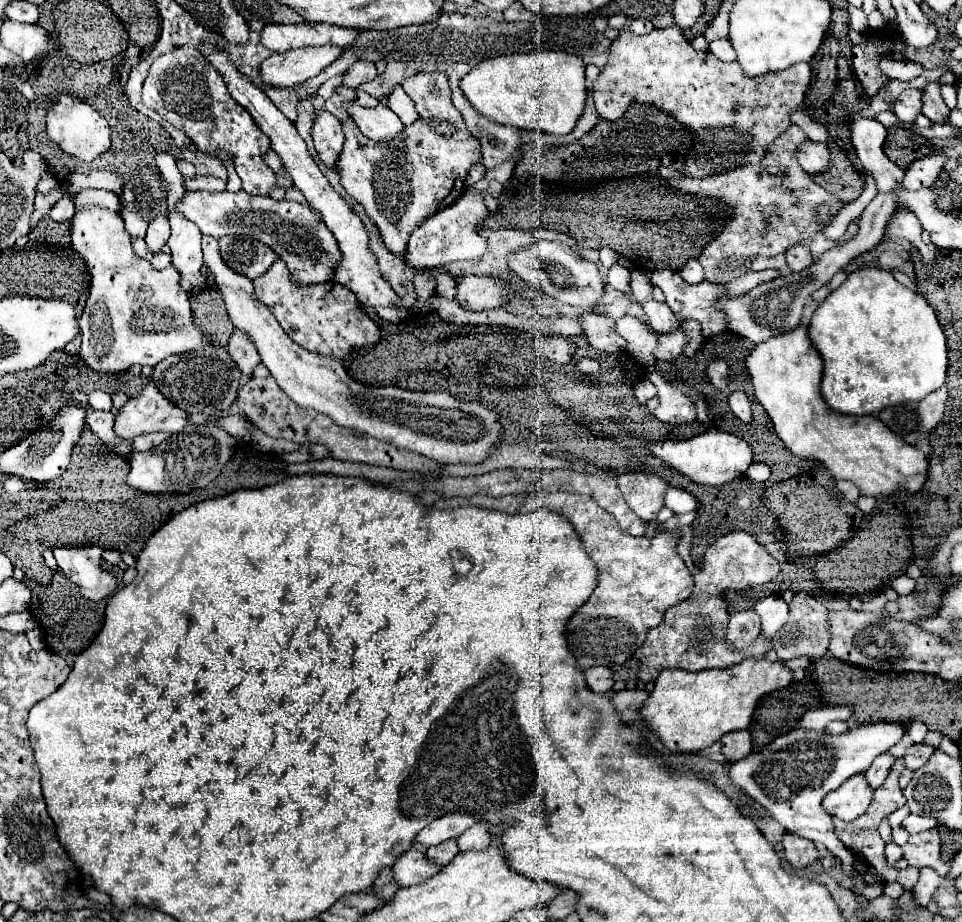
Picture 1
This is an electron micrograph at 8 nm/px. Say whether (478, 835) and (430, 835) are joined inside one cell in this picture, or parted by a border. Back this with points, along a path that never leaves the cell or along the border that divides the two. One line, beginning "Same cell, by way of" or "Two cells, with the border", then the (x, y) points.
Two cells, with the border (457, 840), (458, 837), (462, 835), (462, 833), (465, 833), (467, 830), (470, 830), (472, 828), (472, 825), (481, 823), (483, 820)

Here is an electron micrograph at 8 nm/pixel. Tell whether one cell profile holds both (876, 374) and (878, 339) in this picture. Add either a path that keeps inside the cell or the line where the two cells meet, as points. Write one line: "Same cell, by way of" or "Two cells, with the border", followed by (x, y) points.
Same cell, by way of (885, 358)

